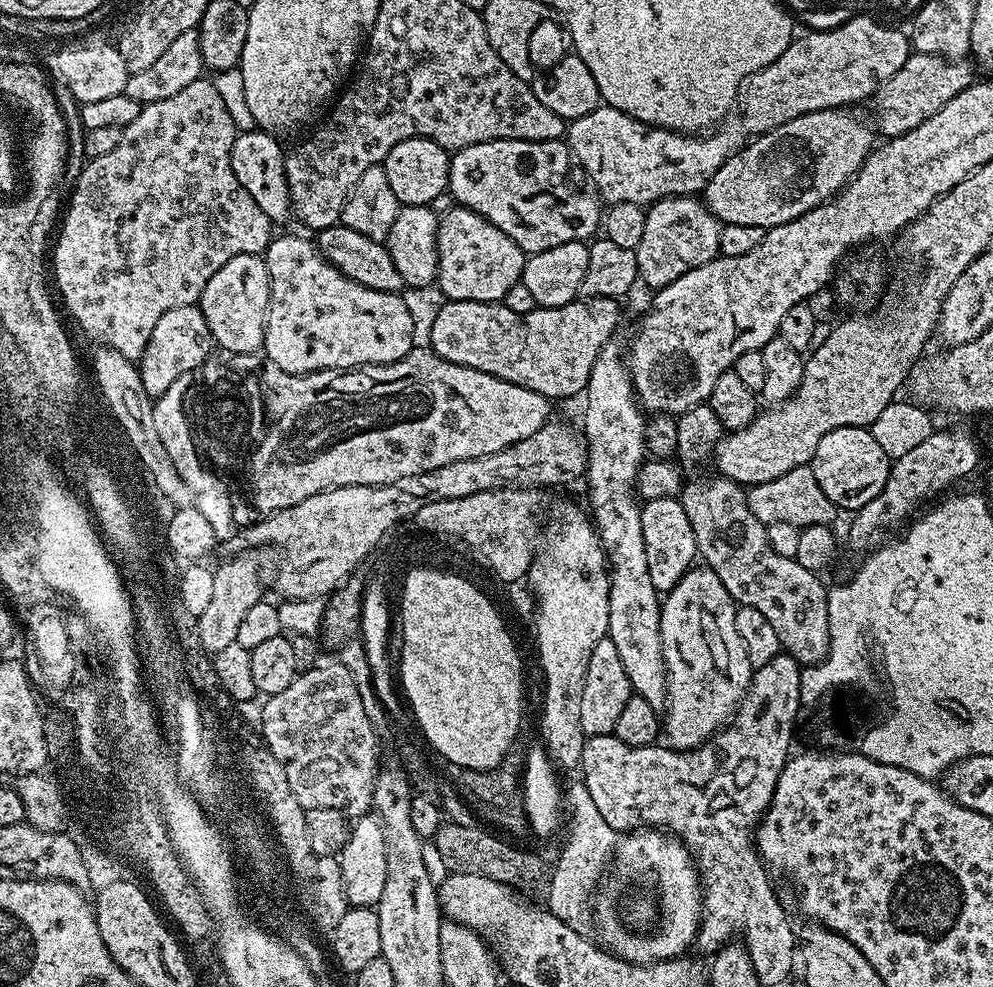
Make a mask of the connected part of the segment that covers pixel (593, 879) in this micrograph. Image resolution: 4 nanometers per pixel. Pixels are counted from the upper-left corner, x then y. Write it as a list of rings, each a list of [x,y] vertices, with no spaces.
[[[576,780],[569,788],[567,786],[564,792],[564,802],[568,834],[556,866],[553,872],[552,869],[550,872],[546,908],[560,921],[580,928],[584,926],[582,924],[587,914],[589,917],[593,892],[615,851],[618,832],[599,813],[590,790],[586,789],[586,784],[582,780]]]

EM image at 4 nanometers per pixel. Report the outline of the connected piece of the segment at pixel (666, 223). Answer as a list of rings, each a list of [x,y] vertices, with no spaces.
[[[671,196],[651,205],[646,211],[646,227],[642,242],[636,247],[639,283],[649,284],[652,290],[665,288],[674,278],[682,278],[698,266],[720,255],[721,223],[696,196]]]

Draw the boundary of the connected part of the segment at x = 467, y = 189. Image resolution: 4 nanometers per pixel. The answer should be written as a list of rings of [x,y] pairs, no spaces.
[[[563,139],[482,142],[457,148],[451,153],[448,191],[452,192],[459,207],[474,210],[474,214],[498,226],[498,230],[502,230],[502,234],[509,236],[526,254],[550,250],[550,246],[562,246],[562,242],[588,242],[601,231],[602,204],[591,191],[579,192],[568,181],[568,164],[570,153]]]

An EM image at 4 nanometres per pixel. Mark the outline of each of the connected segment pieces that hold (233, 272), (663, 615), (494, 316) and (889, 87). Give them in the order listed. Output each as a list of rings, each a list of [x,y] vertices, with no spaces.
[[[238,254],[238,258],[230,258],[210,282],[206,282],[206,290],[202,290],[198,306],[206,318],[206,326],[210,326],[210,334],[217,345],[220,344],[228,351],[228,354],[239,354],[242,352],[259,353],[264,346],[264,327],[268,317],[270,306],[270,274],[260,254]]]
[[[693,566],[678,586],[663,597],[660,605],[662,658],[668,671],[668,702],[662,712],[662,732],[667,743],[677,750],[691,750],[711,740],[729,720],[752,680],[753,667],[746,658],[746,646],[734,626],[738,605],[722,586],[722,578],[706,566]]]
[[[589,296],[574,299],[566,306],[538,306],[526,314],[514,314],[514,310],[510,310],[503,302],[487,304],[469,300],[448,300],[437,310],[436,317],[432,320],[427,343],[432,351],[438,353],[446,362],[494,374],[506,382],[514,382],[556,402],[563,396],[576,396],[579,392],[581,395],[587,389],[594,362],[600,356],[600,351],[615,337],[612,335],[620,324],[620,304],[621,301],[617,298]]]
[[[913,51],[909,54],[906,62],[902,62],[902,70],[898,70],[898,74],[894,74],[885,84],[881,84],[874,93],[877,124],[875,127],[878,132],[880,127],[881,137],[901,136],[914,130],[914,126],[922,126],[922,122],[938,114],[938,110],[946,106],[950,98],[962,94],[962,90],[966,90],[974,83],[973,65],[968,63],[967,59],[948,60],[945,56],[925,52]]]

